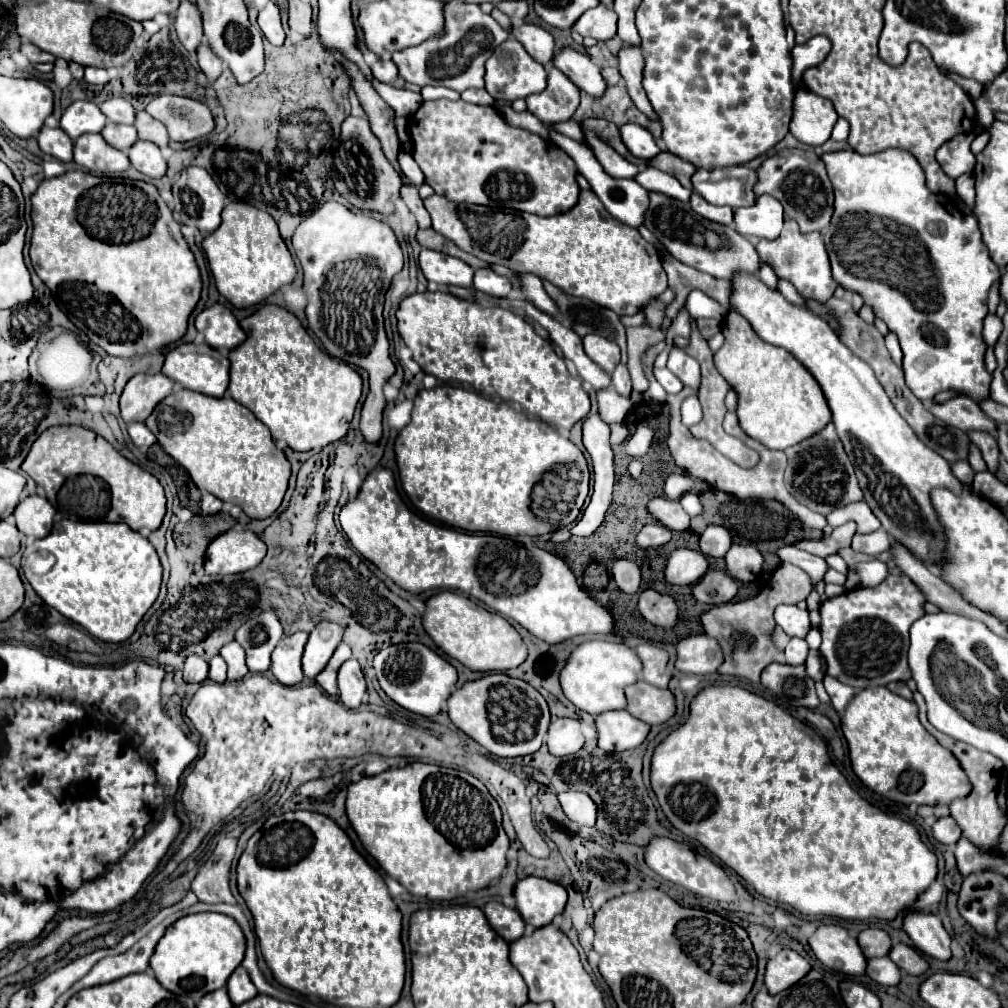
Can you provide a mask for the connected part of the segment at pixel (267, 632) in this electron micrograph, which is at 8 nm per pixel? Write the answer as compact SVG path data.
M273 610L247 620L235 634L235 640L247 652L247 668L251 672L267 672L271 664L271 652L283 636L283 626L279 624Z

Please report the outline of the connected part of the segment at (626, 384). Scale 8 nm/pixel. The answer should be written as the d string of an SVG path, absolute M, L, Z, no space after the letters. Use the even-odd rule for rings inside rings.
M619 364L619 366L615 368L611 380L613 380L613 386L615 386L617 394L621 394L621 396L625 396L625 398L631 396L631 380L629 380L629 372L627 372L627 368L625 368L623 364Z

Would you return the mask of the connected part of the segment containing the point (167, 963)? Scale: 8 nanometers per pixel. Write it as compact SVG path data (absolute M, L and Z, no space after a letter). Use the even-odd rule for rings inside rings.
M193 914L167 928L151 956L151 968L163 988L199 1002L205 992L219 990L227 984L231 972L243 962L243 956L245 936L235 920L223 914Z

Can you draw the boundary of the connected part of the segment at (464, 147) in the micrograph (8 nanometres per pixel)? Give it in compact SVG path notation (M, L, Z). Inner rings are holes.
M433 100L423 102L417 116L409 116L409 132L413 140L413 158L423 168L427 184L441 196L455 202L505 206L539 216L555 216L569 212L579 202L577 164L559 146L523 128L509 126L493 106L475 106L463 100Z

